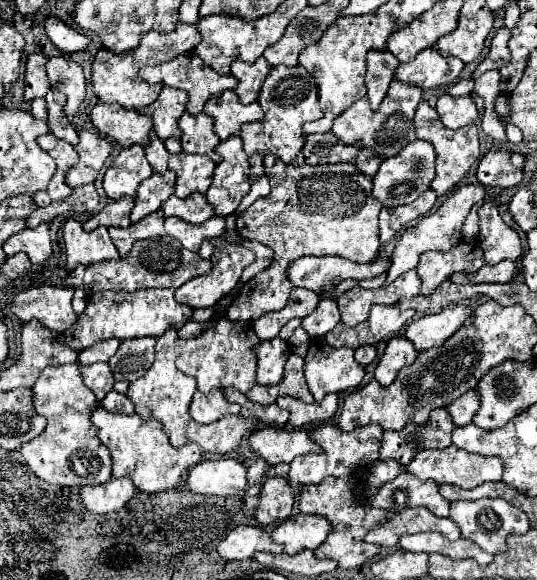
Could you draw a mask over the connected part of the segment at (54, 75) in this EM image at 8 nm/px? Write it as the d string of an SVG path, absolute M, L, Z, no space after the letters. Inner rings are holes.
M56 56L48 60L46 70L52 88L66 94L64 114L72 118L86 96L86 80L80 64L76 64L70 56Z

